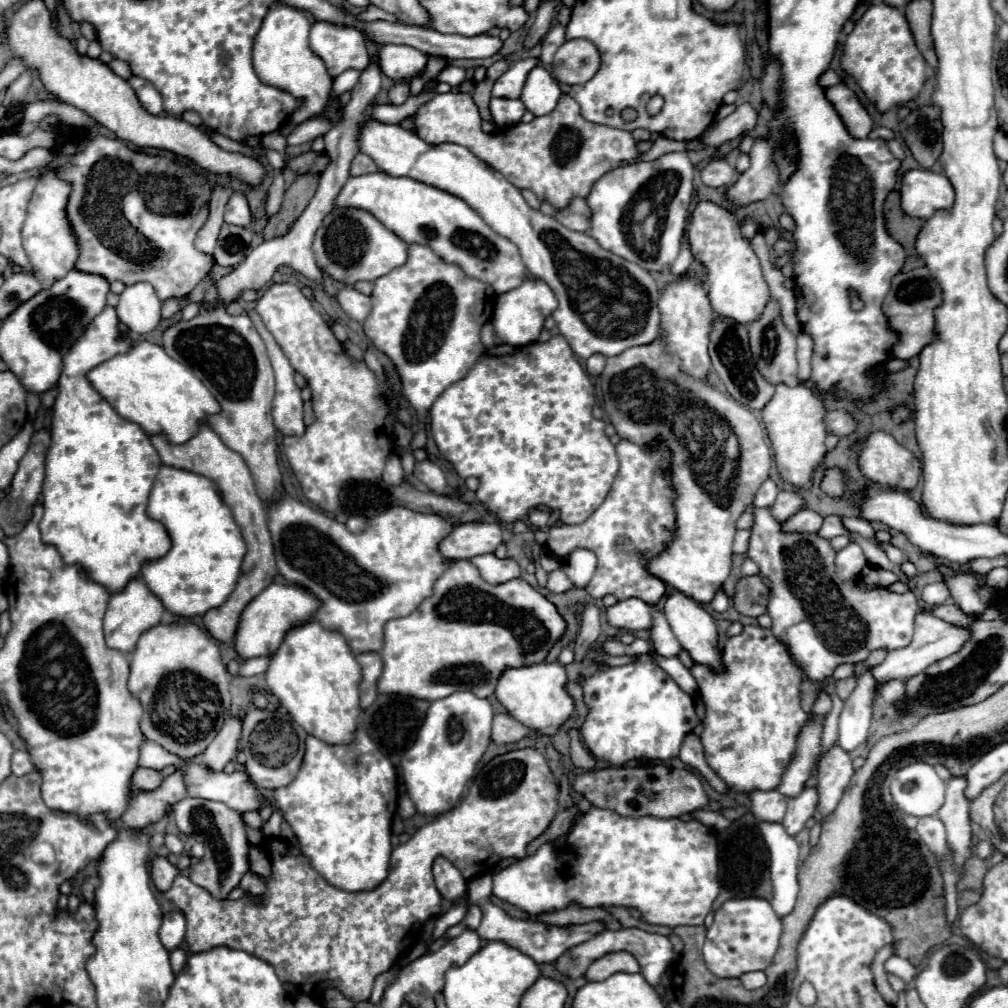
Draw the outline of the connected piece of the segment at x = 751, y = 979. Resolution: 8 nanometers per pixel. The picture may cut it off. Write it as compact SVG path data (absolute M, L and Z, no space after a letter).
M746 972L744 976L740 976L740 982L748 990L756 990L756 988L762 988L766 984L766 974L764 972Z

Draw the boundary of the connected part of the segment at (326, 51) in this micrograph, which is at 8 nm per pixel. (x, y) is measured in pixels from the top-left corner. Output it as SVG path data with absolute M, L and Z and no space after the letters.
M317 20L310 29L310 48L324 60L330 76L348 68L364 70L370 62L366 38L358 28L338 28Z

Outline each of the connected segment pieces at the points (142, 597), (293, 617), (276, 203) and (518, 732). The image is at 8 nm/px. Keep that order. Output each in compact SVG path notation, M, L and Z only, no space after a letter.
M140 578L132 580L122 592L110 596L108 610L104 616L104 636L108 648L130 654L132 648L136 648L136 640L140 640L140 632L148 632L152 624L160 624L162 614L164 614L164 606L160 604L158 596L154 596Z
M272 582L244 608L242 622L234 638L236 652L242 658L254 658L276 650L280 646L280 640L284 640L284 632L288 632L288 628L296 628L296 624L304 624L304 620L312 620L316 616L316 604L320 604L320 600L316 600L308 588L300 588L300 584Z
M276 174L276 176L274 176L274 182L272 182L270 190L268 190L268 208L266 208L266 210L268 210L268 216L272 216L272 214L278 212L284 192L286 192L284 176L282 176L282 174Z
M496 714L492 726L492 742L494 744L514 744L528 734L528 728L514 720L510 714Z

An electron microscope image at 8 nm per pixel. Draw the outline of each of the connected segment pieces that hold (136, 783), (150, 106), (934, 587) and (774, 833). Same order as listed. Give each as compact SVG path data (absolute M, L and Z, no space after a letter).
M138 768L132 774L132 788L134 790L154 790L160 786L160 782L162 782L160 772L150 770L150 768Z
M132 76L130 86L136 90L136 96L140 100L140 104L150 112L150 114L162 114L162 96L160 92L156 92L156 88L152 84L148 84L148 80Z
M934 582L934 584L928 584L922 588L922 602L928 606L928 608L934 608L934 606L940 606L944 604L944 600L950 596L950 590L944 582Z
M760 822L760 834L770 850L770 872L774 898L770 900L774 912L782 918L792 912L796 894L798 894L798 864L800 864L800 848L792 836L786 834L782 824Z

